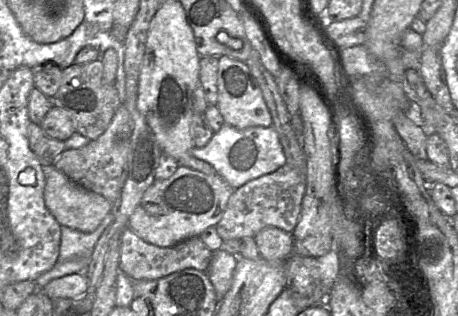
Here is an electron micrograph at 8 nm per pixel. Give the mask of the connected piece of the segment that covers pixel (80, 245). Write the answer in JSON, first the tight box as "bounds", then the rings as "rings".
{"bounds":[58,214,114,262],"rings":[[[107,214],[100,225],[92,232],[82,232],[62,226],[58,262],[72,258],[89,258],[97,241],[112,221],[114,221],[114,215]]]}

